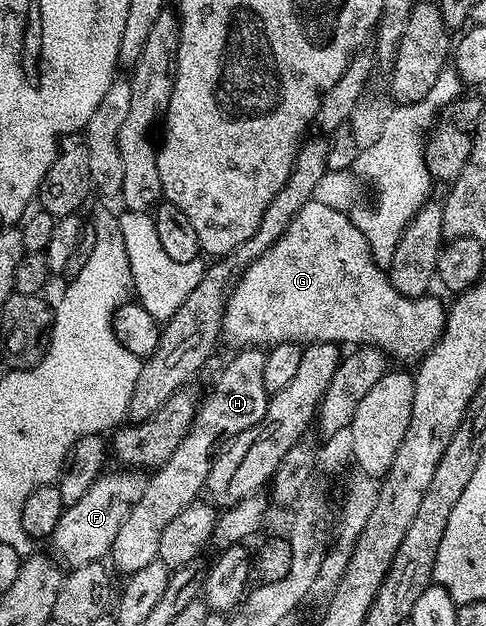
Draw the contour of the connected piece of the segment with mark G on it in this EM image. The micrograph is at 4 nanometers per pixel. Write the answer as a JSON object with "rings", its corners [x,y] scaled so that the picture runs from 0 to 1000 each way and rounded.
{"rings":[[[660,316],[636,319],[632,329],[623,329],[623,335],[615,335],[615,342],[607,342],[599,361],[591,361],[591,367],[574,380],[574,387],[566,387],[566,393],[558,393],[558,399],[549,399],[533,412],[525,412],[525,419],[516,419],[516,425],[508,425],[504,436],[488,446],[488,452],[473,465],[463,484],[463,500],[455,514],[461,542],[465,545],[471,542],[475,548],[488,550],[479,553],[560,553],[582,546],[599,546],[621,553],[648,548],[687,548],[695,553],[710,550],[718,550],[716,553],[774,553],[807,573],[809,569],[817,575],[850,575],[848,578],[862,578],[870,573],[895,553],[895,546],[903,546],[907,530],[916,526],[918,487],[914,484],[907,487],[891,474],[891,470],[877,470],[856,476],[821,470],[813,463],[813,457],[805,457],[794,430],[780,427],[772,419],[761,379],[753,372],[749,377],[726,358],[733,356],[722,347],[712,339],[689,335],[683,324],[671,323],[667,326]]]}

